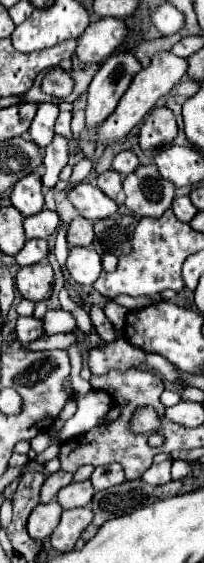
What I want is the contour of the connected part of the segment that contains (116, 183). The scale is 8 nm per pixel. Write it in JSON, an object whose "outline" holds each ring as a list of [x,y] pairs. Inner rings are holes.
{"outline":[[[114,169],[104,171],[102,175],[98,175],[98,187],[112,199],[118,197],[118,193],[122,191],[122,175],[116,173]]]}

